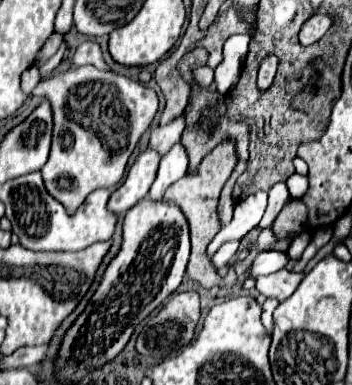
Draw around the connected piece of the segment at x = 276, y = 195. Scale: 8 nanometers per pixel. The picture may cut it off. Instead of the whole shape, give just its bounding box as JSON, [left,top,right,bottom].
[255,183,289,231]

